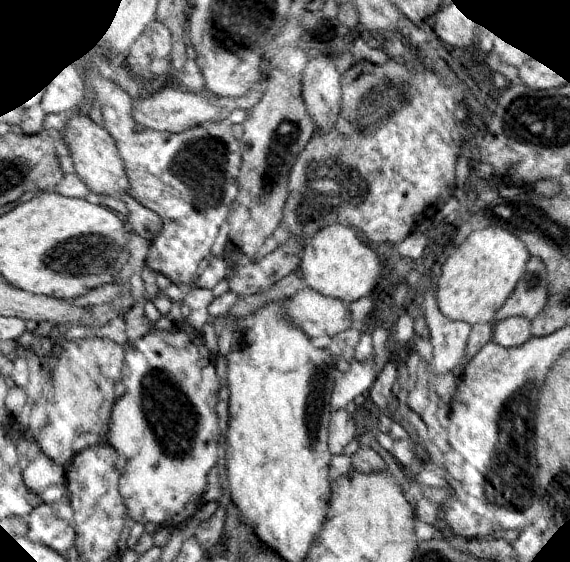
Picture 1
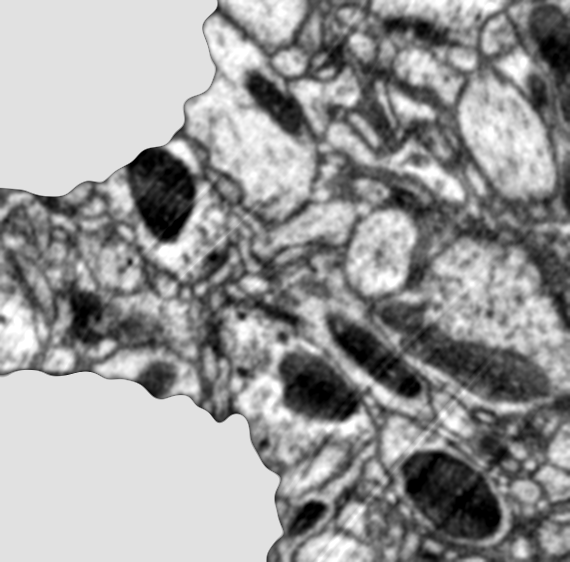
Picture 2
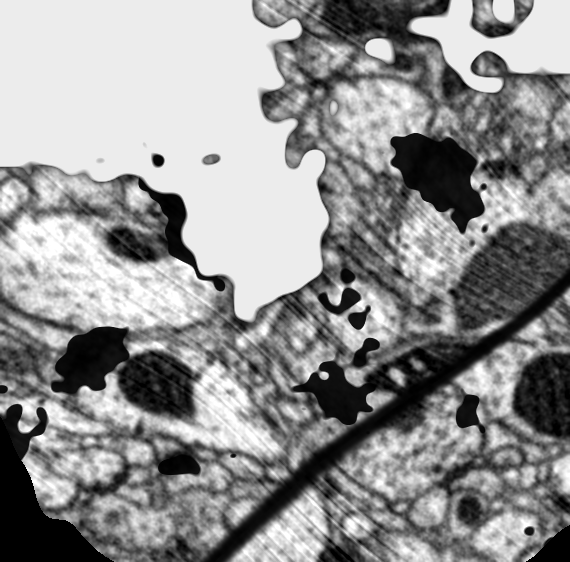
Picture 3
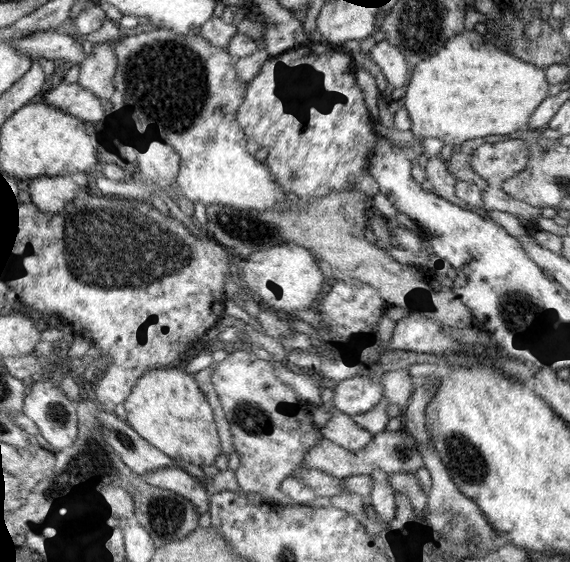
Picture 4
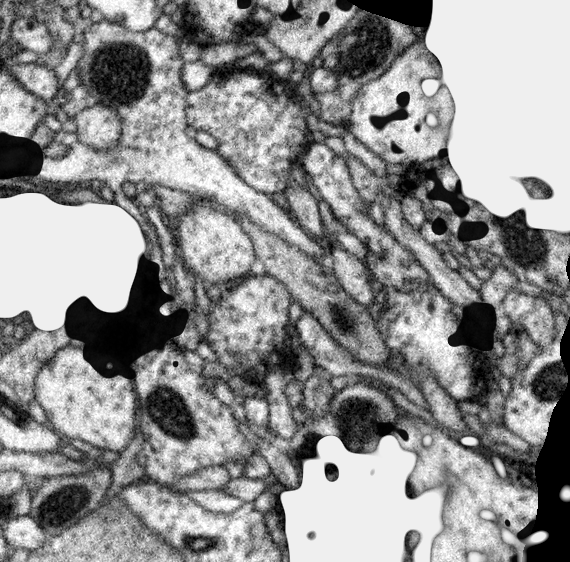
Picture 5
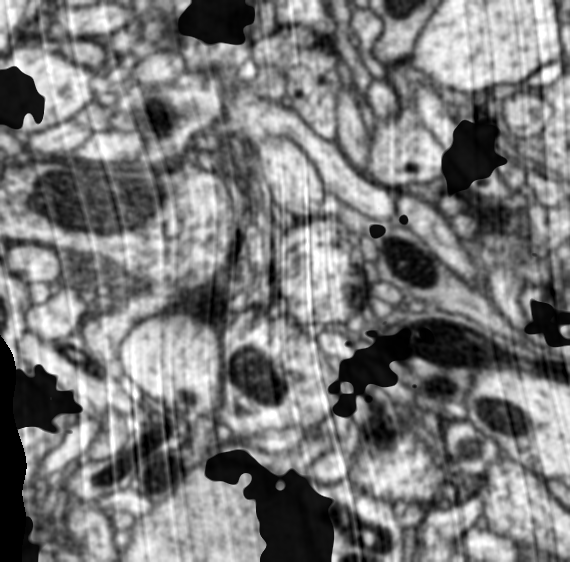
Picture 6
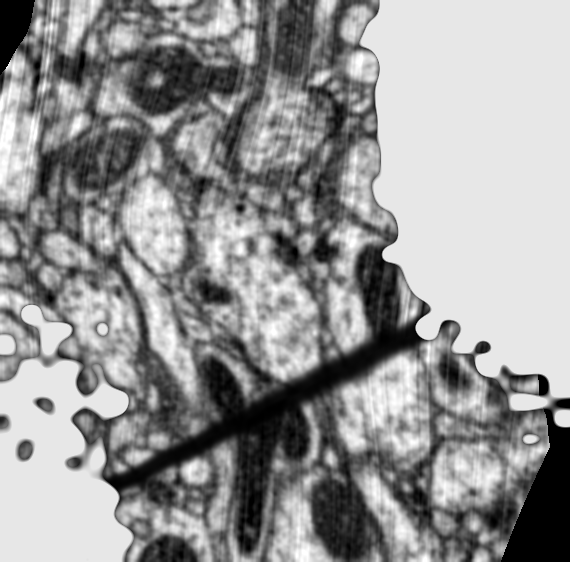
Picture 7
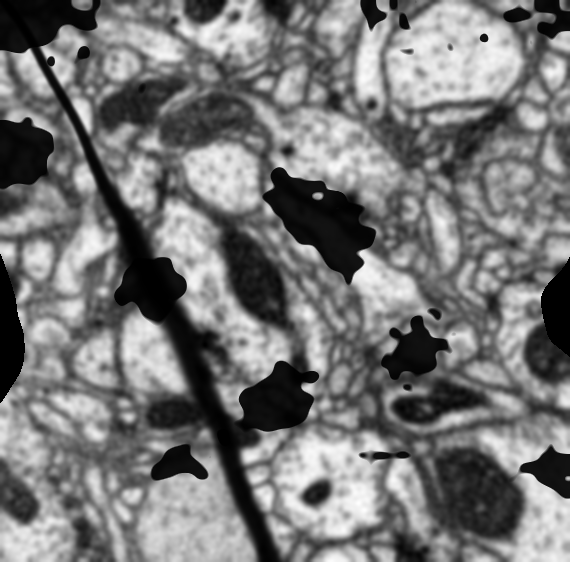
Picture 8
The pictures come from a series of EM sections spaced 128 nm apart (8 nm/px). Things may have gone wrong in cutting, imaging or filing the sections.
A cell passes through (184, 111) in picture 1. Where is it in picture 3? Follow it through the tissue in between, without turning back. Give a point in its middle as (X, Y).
(428, 510)

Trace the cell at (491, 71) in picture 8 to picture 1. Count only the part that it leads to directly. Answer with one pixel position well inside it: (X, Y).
(52, 246)

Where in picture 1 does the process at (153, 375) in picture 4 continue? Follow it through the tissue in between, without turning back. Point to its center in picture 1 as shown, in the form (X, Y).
(481, 273)

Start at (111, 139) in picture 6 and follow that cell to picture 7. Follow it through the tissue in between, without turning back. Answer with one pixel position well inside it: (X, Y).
(243, 47)

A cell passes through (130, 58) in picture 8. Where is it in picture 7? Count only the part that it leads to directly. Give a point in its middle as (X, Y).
(123, 39)

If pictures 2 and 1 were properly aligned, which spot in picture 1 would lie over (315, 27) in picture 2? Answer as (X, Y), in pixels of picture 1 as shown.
(386, 482)

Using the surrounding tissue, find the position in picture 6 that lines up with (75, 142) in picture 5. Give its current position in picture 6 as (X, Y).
(133, 108)

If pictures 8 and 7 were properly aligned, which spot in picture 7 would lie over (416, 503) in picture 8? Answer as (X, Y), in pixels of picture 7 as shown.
(379, 502)

